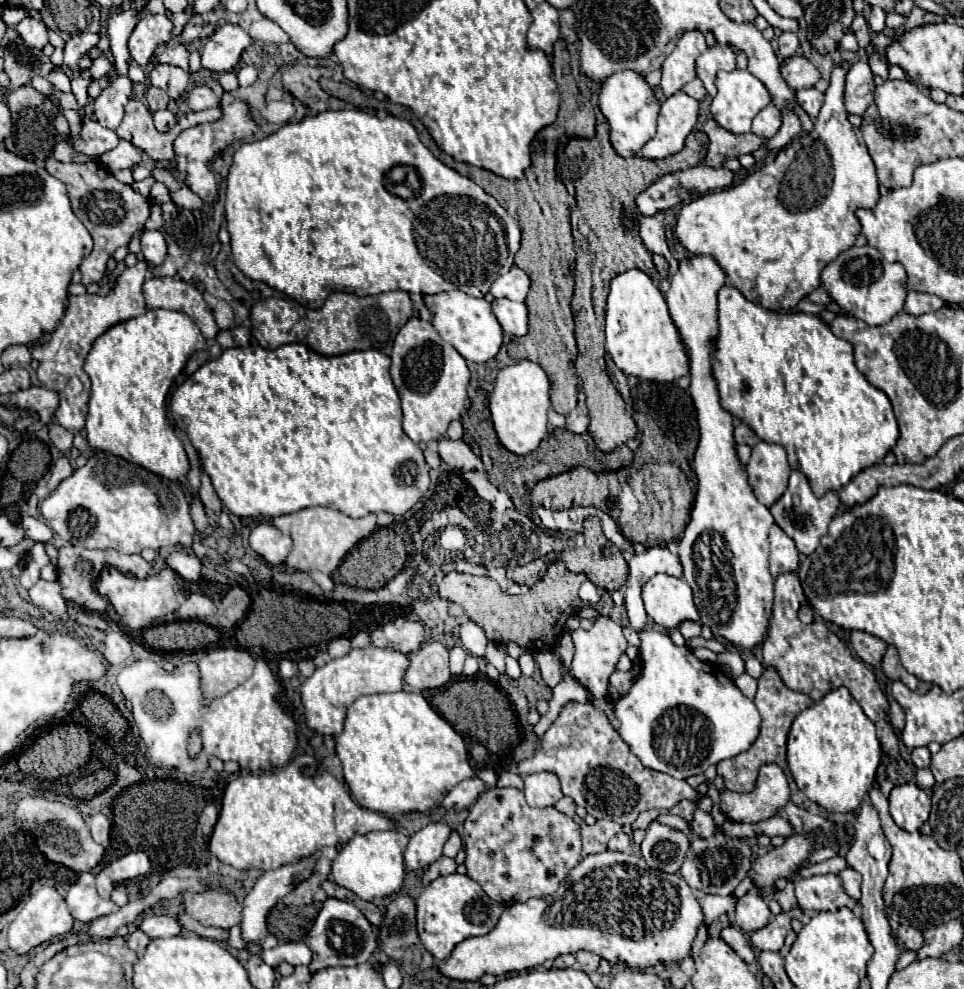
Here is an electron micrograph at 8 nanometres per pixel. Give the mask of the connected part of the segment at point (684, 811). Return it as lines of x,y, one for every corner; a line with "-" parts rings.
681,801
681,803
675,805
669,813
679,815
679,817
683,817
687,823
691,823
691,821
693,821
693,813
695,813
695,801

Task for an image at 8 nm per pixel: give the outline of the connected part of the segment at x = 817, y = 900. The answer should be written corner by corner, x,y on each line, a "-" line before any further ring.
813,875
813,877
807,877
807,879
795,879
793,885
795,885
795,897
797,897
801,909
805,909
805,911
809,911
809,909
815,909
815,911
833,911
833,903
837,907
849,907
849,909
853,909
857,905
843,891
841,879
837,875

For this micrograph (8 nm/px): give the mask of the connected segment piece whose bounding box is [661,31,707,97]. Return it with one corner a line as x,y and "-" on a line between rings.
687,31
675,51
665,59
663,63
663,79
661,89
665,97
671,97
673,93
681,91
681,87
689,81
693,81
695,75
695,59
707,49
705,37
699,31

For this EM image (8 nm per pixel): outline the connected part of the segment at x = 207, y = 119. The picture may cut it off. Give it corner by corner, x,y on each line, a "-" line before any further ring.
221,107
217,109
205,109
205,111
199,111
199,113
189,113
191,117
195,117
195,121
191,119
191,125
199,125
199,123
213,123
221,117

